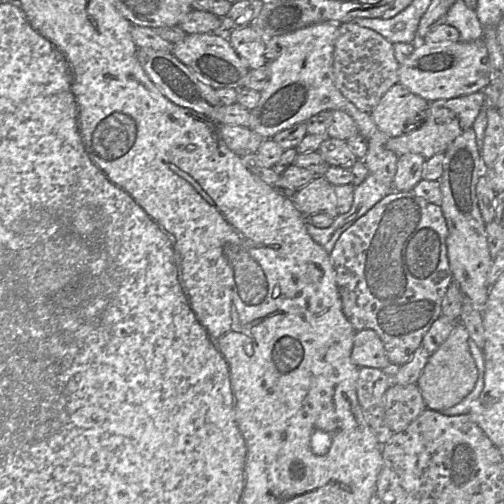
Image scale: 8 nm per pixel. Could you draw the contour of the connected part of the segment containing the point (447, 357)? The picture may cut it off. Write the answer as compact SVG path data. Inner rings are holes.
M458 321L448 338L430 355L418 379L417 385L426 404L434 411L442 411L460 403L477 382L477 368L470 353L469 333Z

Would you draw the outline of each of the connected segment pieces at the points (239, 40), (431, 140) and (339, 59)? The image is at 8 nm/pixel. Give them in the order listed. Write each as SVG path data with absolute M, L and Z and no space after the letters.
M253 25L231 30L226 36L249 69L257 69L267 64L267 39Z
M483 91L429 102L421 123L409 132L397 137L390 137L386 147L398 157L407 153L415 153L428 159L437 153L445 152L455 138L473 126L484 106L486 106L486 95Z
M354 21L340 24L334 46L334 79L341 93L361 111L371 113L382 96L399 82L400 64L395 58L393 44L378 32L362 27Z

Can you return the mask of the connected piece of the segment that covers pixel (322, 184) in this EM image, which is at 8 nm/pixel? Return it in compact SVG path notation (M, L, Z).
M324 176L313 178L307 185L298 189L293 196L293 203L305 216L327 214L336 218L339 215L334 186Z

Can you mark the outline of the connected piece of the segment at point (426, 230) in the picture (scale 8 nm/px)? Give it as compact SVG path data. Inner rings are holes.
M394 191L358 218L337 239L330 258L342 300L342 310L355 331L374 330L383 342L391 368L407 363L425 333L442 315L442 302L453 281L446 239L448 227L439 205L411 191Z

